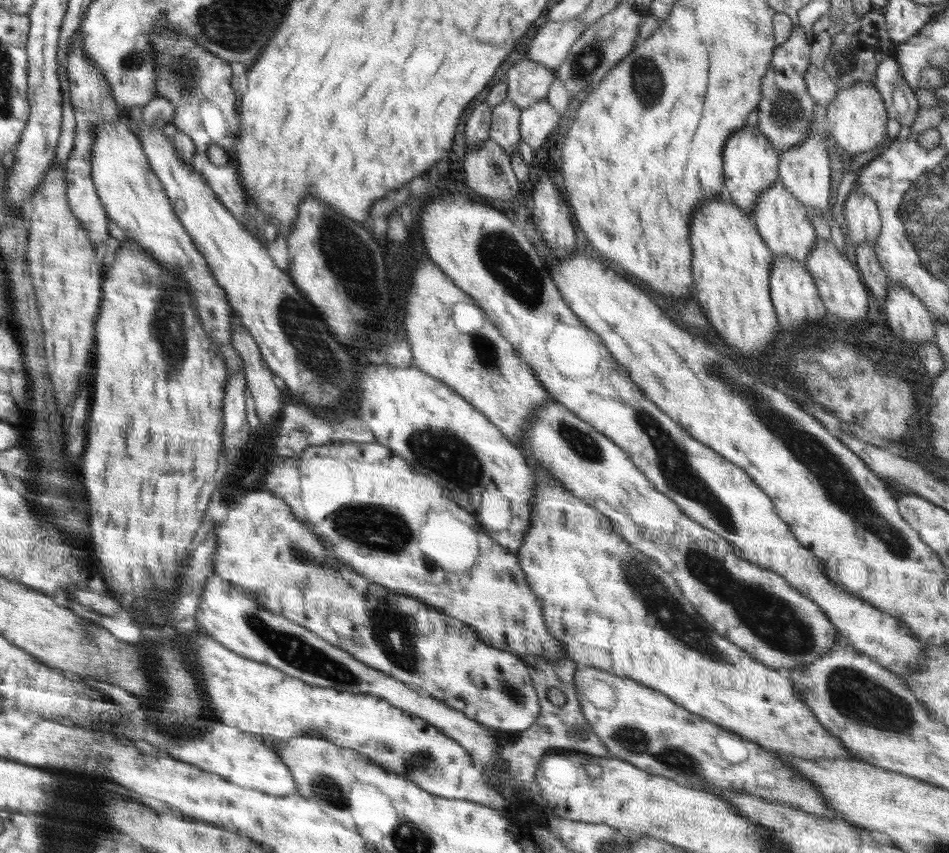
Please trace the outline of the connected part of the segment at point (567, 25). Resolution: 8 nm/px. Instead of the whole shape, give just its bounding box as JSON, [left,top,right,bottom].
[524,18,586,70]

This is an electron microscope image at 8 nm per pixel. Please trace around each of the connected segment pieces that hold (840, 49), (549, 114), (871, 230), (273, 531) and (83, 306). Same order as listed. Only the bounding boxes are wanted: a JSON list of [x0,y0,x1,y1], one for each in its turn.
[[823,10,892,89],[519,98,562,155],[845,188,881,244],[214,490,540,733],[28,158,104,412]]

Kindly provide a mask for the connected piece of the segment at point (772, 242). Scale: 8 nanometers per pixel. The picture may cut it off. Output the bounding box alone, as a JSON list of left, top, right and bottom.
[752,180,816,266]

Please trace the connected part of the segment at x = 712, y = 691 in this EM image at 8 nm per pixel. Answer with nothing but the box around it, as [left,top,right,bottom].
[515,474,861,760]

